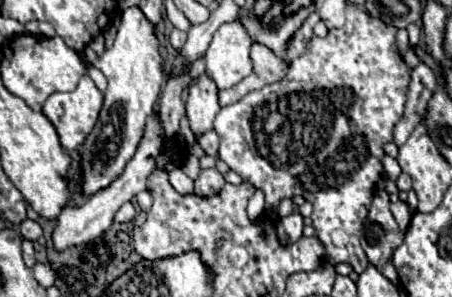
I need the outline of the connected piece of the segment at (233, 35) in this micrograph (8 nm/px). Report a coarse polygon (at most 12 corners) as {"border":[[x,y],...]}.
{"border":[[240,19],[224,23],[206,51],[218,89],[250,71],[252,39]]}

